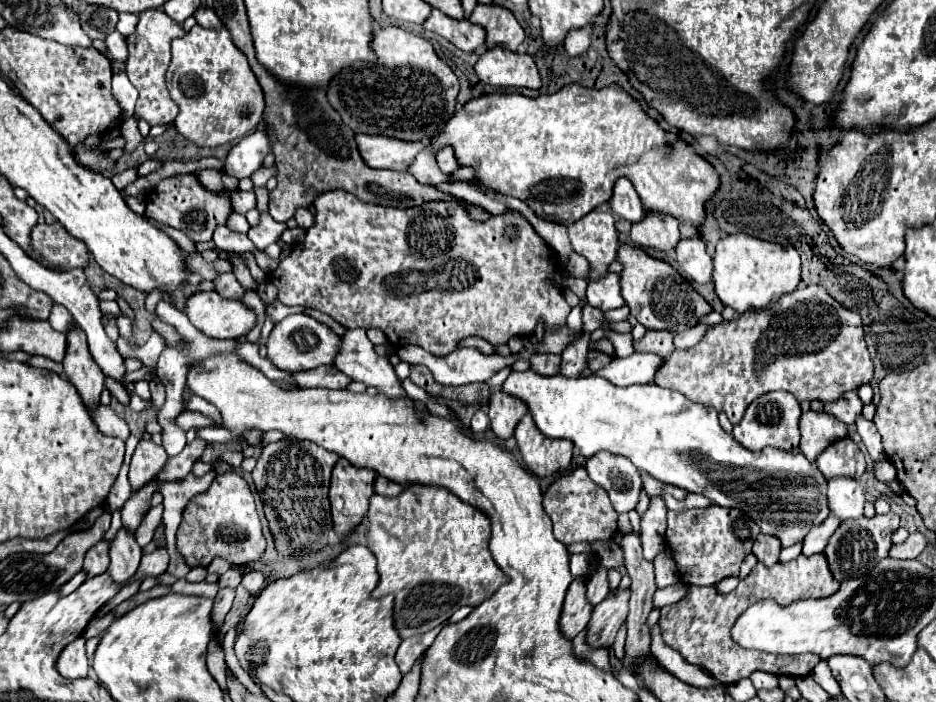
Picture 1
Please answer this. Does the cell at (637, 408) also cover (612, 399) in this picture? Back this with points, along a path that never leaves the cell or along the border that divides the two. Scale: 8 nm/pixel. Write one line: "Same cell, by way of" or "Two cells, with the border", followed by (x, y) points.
Same cell, by way of (635, 403)

